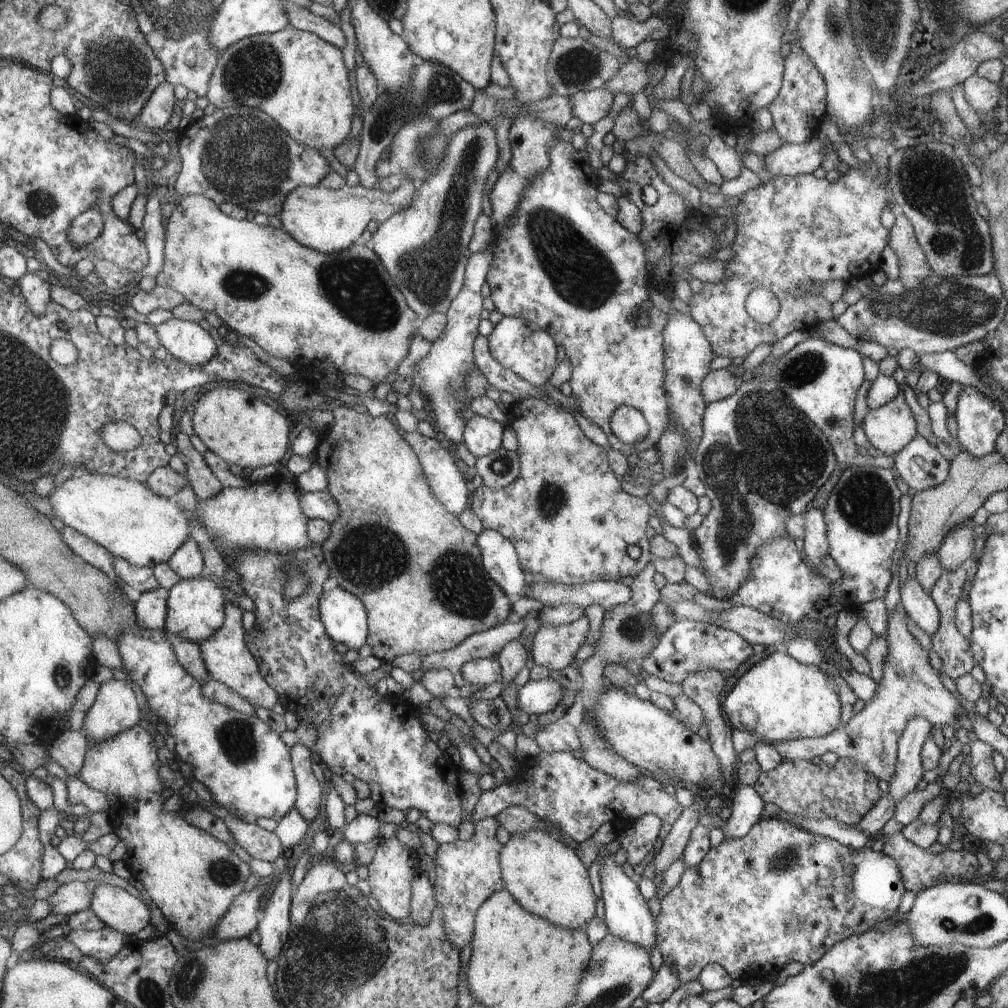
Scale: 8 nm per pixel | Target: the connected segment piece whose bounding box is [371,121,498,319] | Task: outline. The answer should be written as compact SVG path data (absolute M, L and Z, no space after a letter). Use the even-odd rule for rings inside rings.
M487 121L466 126L451 138L440 168L416 189L408 208L381 222L371 237L376 256L403 291L407 304L422 319L444 315L466 282L467 260L472 253L470 242L484 202L484 182L498 160L496 132Z

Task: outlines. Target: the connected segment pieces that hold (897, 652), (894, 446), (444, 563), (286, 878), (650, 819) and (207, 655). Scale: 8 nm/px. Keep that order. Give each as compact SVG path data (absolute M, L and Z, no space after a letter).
M897 603L890 612L888 620L888 653L884 660L881 682L878 683L876 698L866 702L864 708L854 713L854 716L838 727L836 732L827 734L824 738L803 738L788 741L776 741L771 745L783 760L811 761L825 752L834 752L839 758L849 758L864 772L872 773L879 780L890 780L897 763L897 748L901 734L904 732L908 720L919 716L928 720L936 727L946 724L955 729L971 728L968 715L962 712L962 704L952 692L948 691L940 680L940 674L932 668L929 656L908 630L908 614L902 603Z
M901 391L894 400L880 405L876 410L869 409L862 420L862 426L871 446L879 454L898 455L900 450L916 439L916 422L904 402Z
M342 403L334 405L331 411L334 414L334 422L328 425L328 430L326 430L324 436L319 436L315 453L318 466L321 466L326 472L329 484L327 486L328 494L336 500L340 508L340 518L330 525L330 536L324 544L321 544L321 548L323 549L324 560L327 561L330 569L331 577L336 578L340 586L359 597L367 605L370 613L368 646L370 646L372 654L384 663L391 664L402 655L418 654L418 656L425 657L432 653L456 648L472 635L490 630L490 628L500 626L500 624L508 621L511 618L508 614L510 614L512 604L508 600L507 593L492 580L487 569L483 567L483 557L480 554L477 534L468 529L456 514L448 512L444 508L443 502L436 496L427 480L426 473L418 462L419 458L416 458L417 454L414 454L415 449L407 443L406 438L402 438L402 434L398 432L398 426L388 418L388 414L373 417L360 405L358 407L347 407Z
M292 873L282 874L280 882L274 887L272 896L268 898L264 916L257 926L261 936L259 947L264 956L269 960L278 960L282 954L282 948L290 934L291 900L294 894L292 888Z
M648 813L619 835L618 840L620 840L621 847L628 854L627 864L634 866L647 860L653 852L662 825L661 818Z
M228 602L227 622L212 635L211 639L204 640L199 644L204 664L206 664L210 679L225 684L232 692L236 692L238 696L248 700L252 706L271 710L274 708L274 704L279 702L279 693L271 687L271 684L268 684L262 669L258 668L258 661L251 652L250 646L244 642L244 630L242 630L240 618L242 618L240 607Z

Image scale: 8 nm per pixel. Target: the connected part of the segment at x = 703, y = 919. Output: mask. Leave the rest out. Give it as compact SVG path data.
M766 816L755 822L744 838L738 838L738 840L725 838L718 846L706 853L696 868L688 868L684 871L676 887L660 900L661 911L656 916L656 924L659 928L657 946L662 954L663 964L670 964L676 968L676 976L681 984L698 980L700 972L710 963L720 964L734 980L741 980L744 983L751 982L753 979L765 980L772 974L778 974L783 966L791 962L799 962L803 965L814 964L822 959L835 944L851 936L860 936L877 923L889 920L898 911L906 890L899 863L882 851L874 851L871 846L862 850L850 848L832 838L816 836L814 832L800 828L800 824L790 822L785 816Z

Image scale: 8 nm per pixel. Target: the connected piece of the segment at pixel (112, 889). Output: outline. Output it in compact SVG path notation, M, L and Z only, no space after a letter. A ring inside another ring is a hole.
M106 883L92 890L90 910L103 919L106 927L124 933L129 938L150 924L150 912L144 902L128 894L125 889Z

